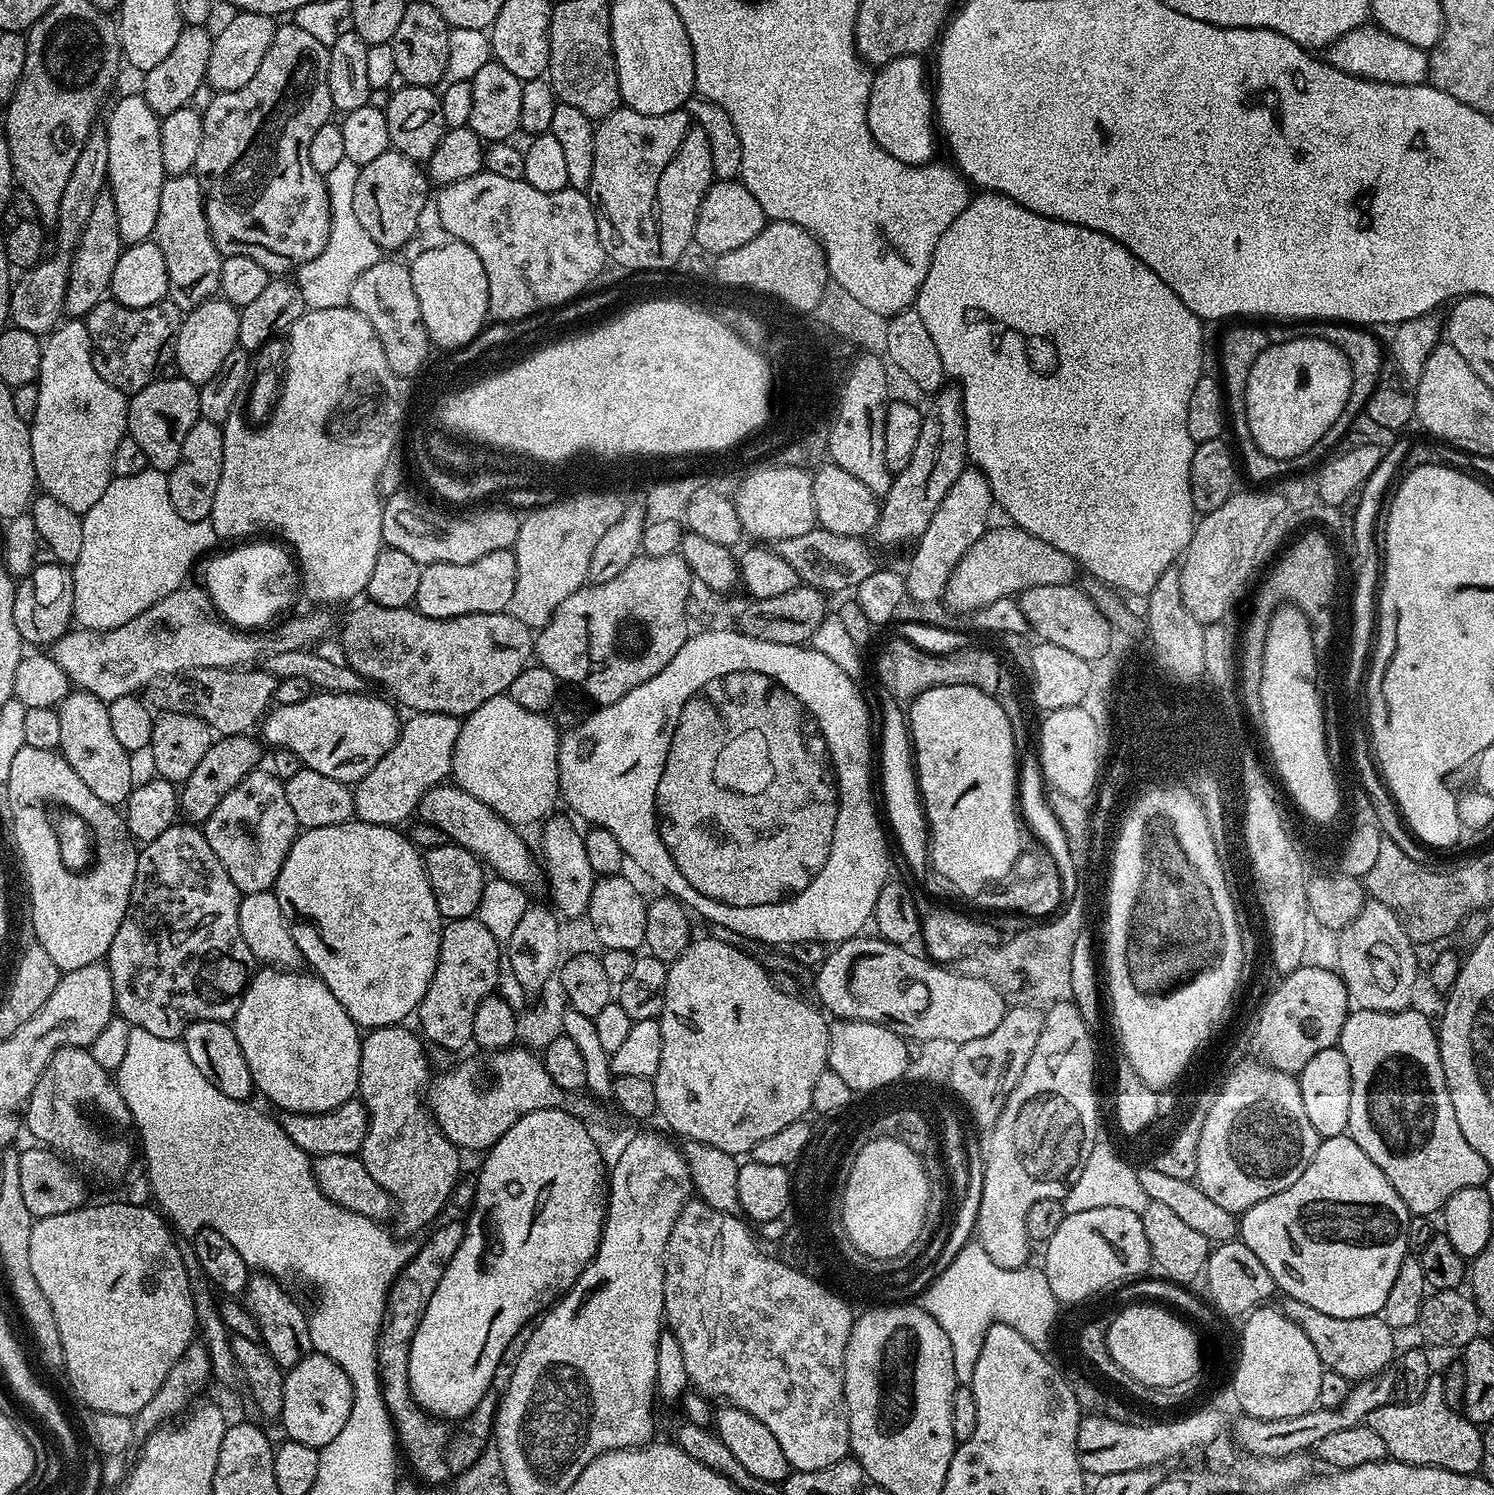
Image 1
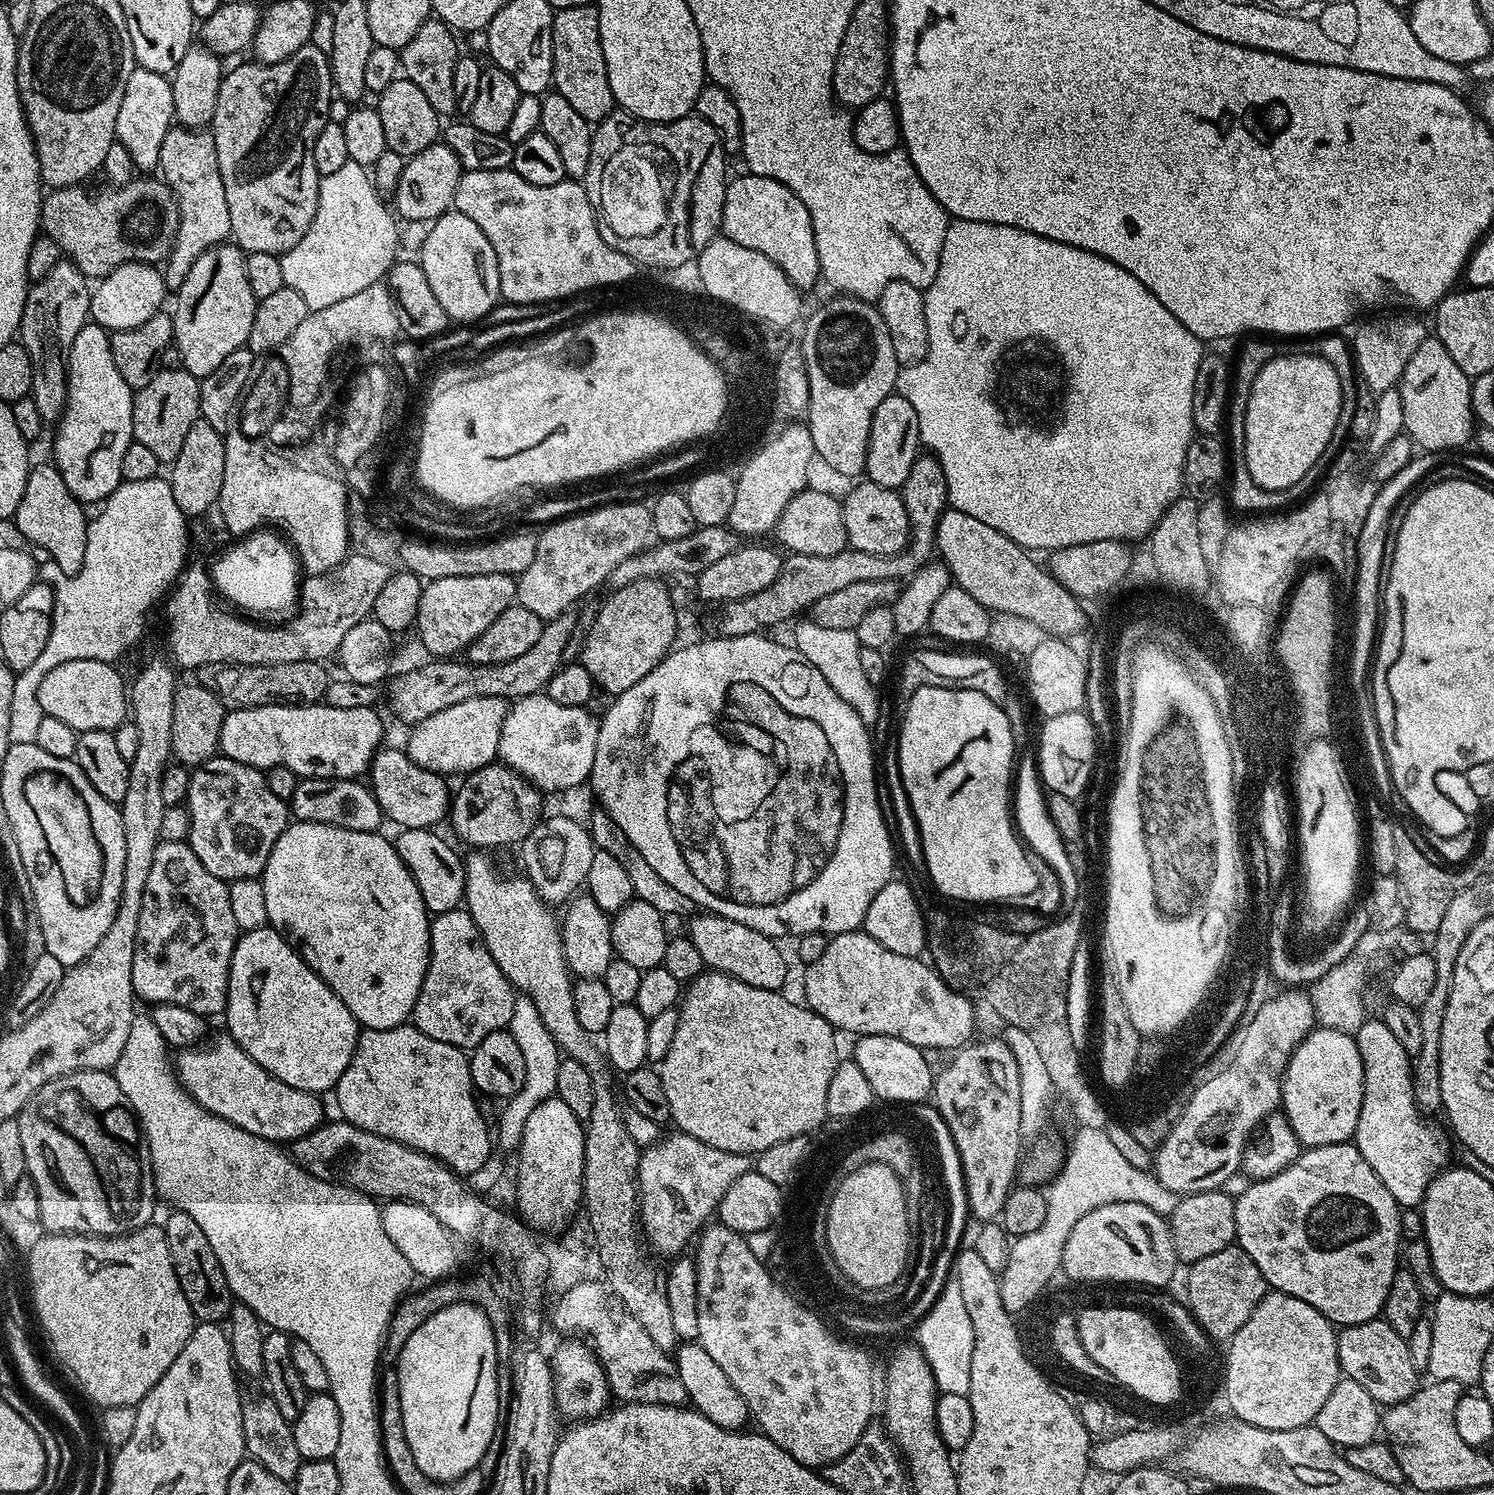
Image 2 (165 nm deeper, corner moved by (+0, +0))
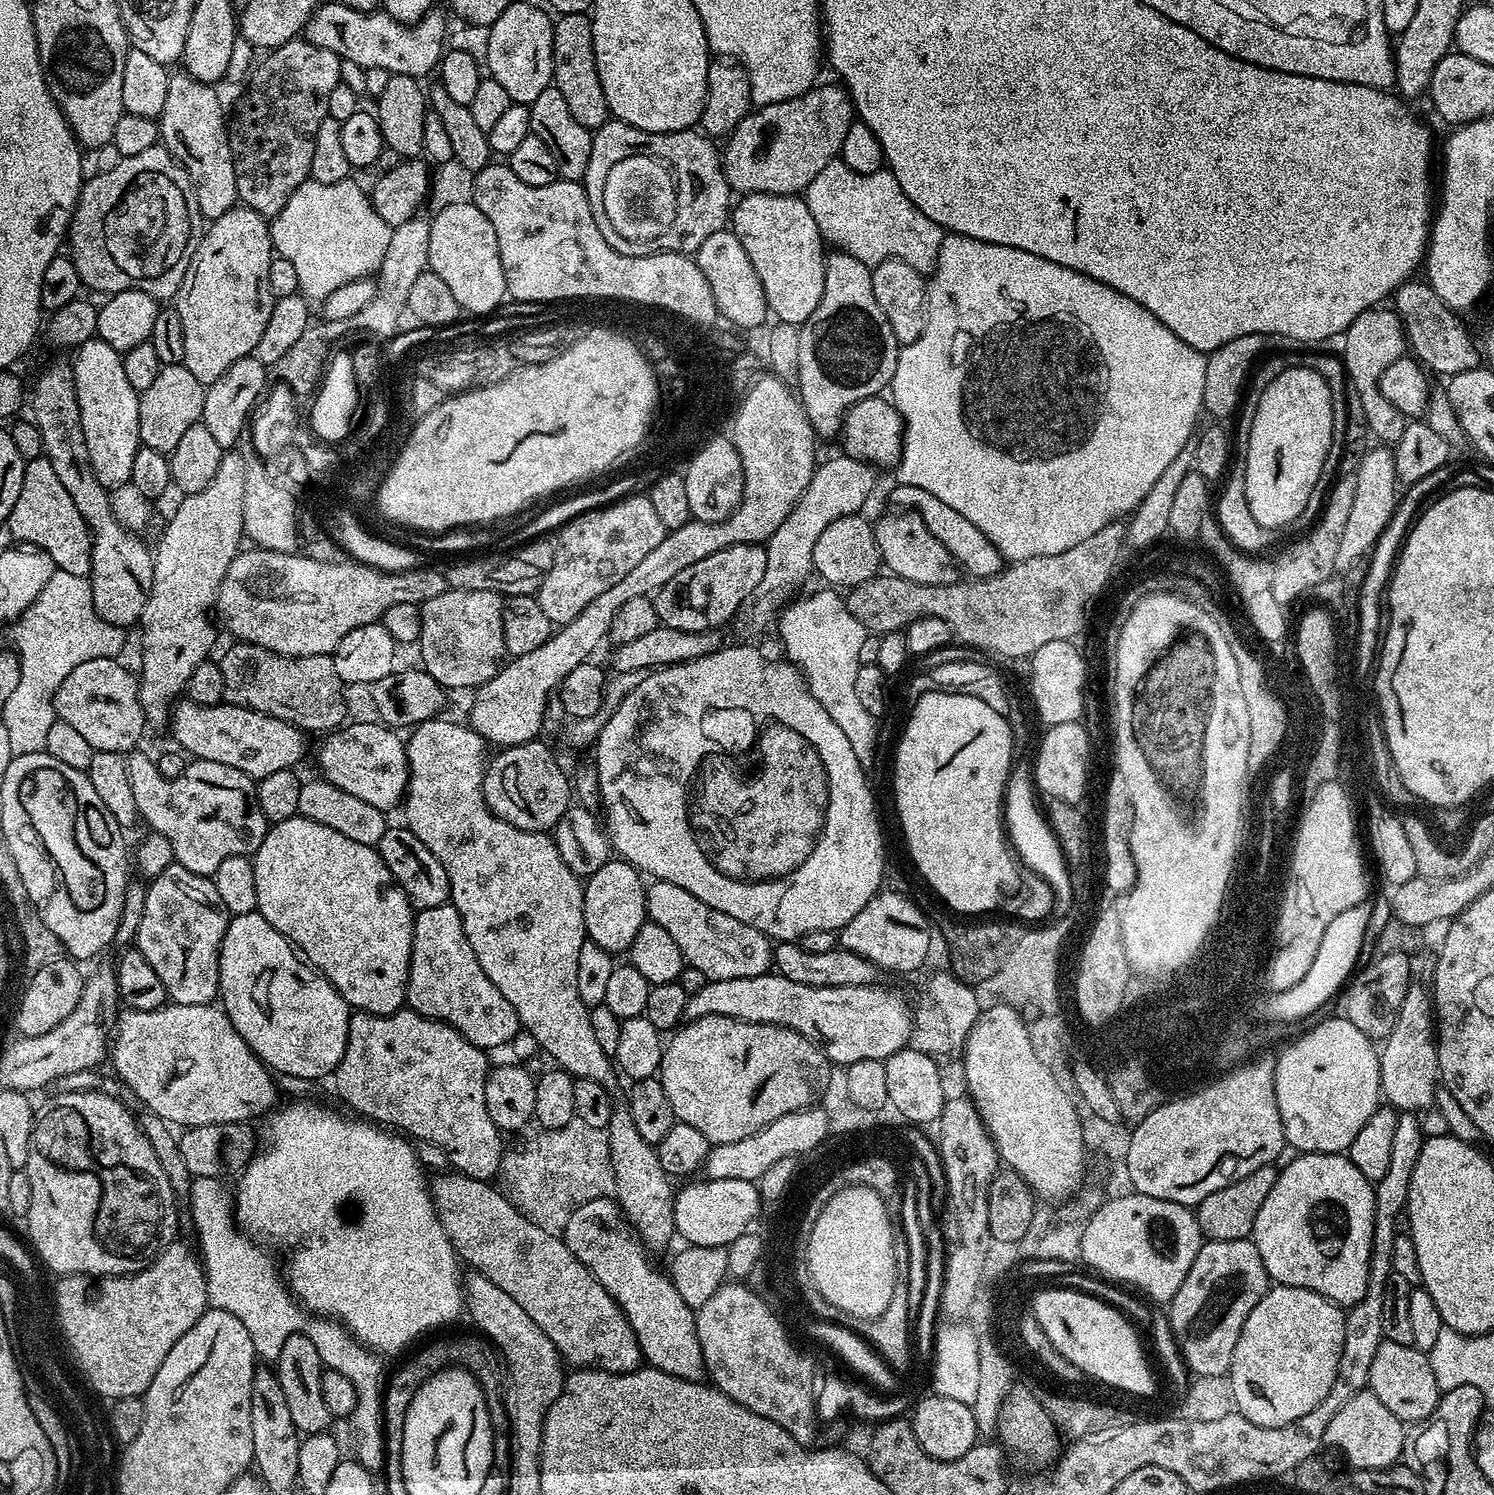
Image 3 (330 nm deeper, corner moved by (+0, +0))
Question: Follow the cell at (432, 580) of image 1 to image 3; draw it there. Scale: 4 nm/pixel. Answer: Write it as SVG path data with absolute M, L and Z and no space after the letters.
M449 588L448 591L438 594L438 598L430 598L430 602L420 605L422 634L418 641L418 649L420 648L419 663L424 671L429 672L445 690L453 690L452 688L475 690L487 680L492 680L500 671L506 656L504 651L505 603L505 597L499 592Z

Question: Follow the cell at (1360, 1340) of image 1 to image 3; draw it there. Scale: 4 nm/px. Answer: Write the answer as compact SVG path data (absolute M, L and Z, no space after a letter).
M1385 1339L1374 1353L1374 1362L1370 1365L1368 1388L1376 1395L1378 1402L1382 1402L1386 1410L1390 1410L1390 1414L1394 1414L1408 1426L1425 1420L1436 1409L1442 1395L1438 1382L1434 1378L1429 1353Z

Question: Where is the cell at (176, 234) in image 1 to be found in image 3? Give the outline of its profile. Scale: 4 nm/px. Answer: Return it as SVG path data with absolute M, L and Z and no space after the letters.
M183 70L173 71L166 86L166 106L158 117L163 147L188 171L200 213L208 222L238 204L232 144L228 141L230 124L226 116L224 120L224 104L216 91L213 85L195 80Z

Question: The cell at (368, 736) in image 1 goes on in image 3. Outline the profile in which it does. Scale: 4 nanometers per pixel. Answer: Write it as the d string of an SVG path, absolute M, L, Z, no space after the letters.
M185 699L172 709L171 728L173 738L181 744L177 745L189 757L234 766L234 770L242 770L242 774L257 782L266 778L266 774L274 774L274 770L295 769L296 763L304 756L306 736L301 729L285 720L237 704L221 702L202 706Z

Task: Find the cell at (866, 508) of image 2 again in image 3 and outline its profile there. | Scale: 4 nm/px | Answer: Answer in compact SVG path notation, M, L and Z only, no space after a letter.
M892 510L889 516L875 521L874 531L876 545L880 551L883 567L898 578L906 578L910 582L922 582L926 586L946 586L955 584L961 579L962 572L956 559L926 530L926 522L914 510Z

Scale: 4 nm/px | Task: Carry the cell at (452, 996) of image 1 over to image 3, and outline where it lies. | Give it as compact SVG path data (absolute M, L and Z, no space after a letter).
M450 902L421 908L415 913L406 1004L419 1016L450 1025L462 1038L485 1050L511 1045L521 1031L514 1006L510 1006L502 990L486 978L474 946L470 946L470 938L466 938L462 918Z

